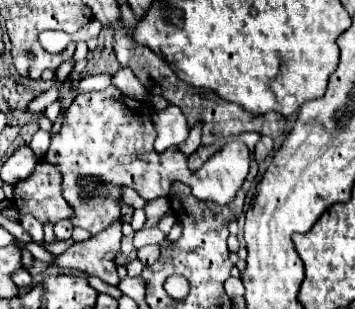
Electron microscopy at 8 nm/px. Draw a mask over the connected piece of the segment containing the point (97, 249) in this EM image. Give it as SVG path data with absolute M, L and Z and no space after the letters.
M124 216L114 220L106 230L88 238L86 242L72 244L64 254L56 258L56 266L78 268L90 272L110 286L118 286L120 278L116 272L116 256L120 252Z

